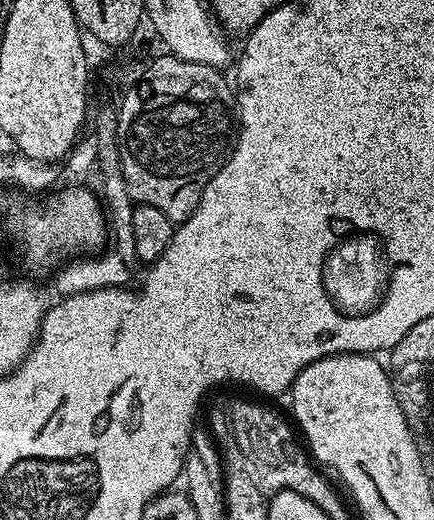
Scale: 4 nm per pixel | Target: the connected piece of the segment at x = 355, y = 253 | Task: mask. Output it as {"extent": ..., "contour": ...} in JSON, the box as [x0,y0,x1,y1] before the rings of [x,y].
{"extent":[318,227,398,319],"contour":[[[374,227],[367,231],[355,231],[328,254],[322,251],[322,255],[322,259],[318,259],[318,287],[322,287],[322,295],[326,295],[326,303],[330,303],[334,315],[342,319],[366,319],[370,315],[378,315],[378,311],[382,311],[382,302],[390,299],[392,276],[398,267],[398,259],[393,259],[390,252],[389,233],[374,231]]]}

